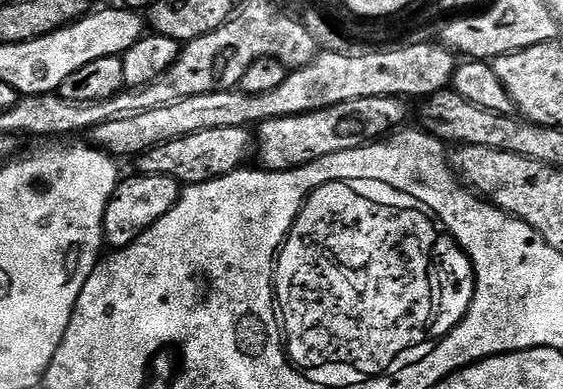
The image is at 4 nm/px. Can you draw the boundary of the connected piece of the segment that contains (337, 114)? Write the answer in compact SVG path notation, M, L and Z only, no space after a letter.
M364 97L347 99L310 113L267 119L255 129L255 153L257 149L257 157L261 160L258 162L274 173L306 165L337 149L354 149L370 139L380 138L386 131L404 126L405 105L399 97Z

